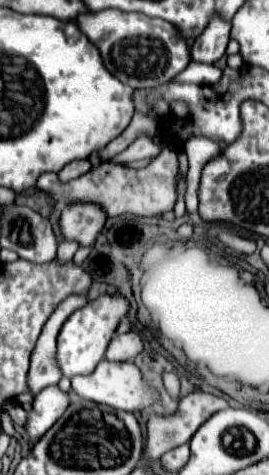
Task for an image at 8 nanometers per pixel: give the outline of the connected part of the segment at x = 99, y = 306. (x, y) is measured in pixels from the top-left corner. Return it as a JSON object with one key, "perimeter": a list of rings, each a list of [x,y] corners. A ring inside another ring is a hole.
{"perimeter":[[[100,294],[96,300],[90,300],[84,308],[76,310],[64,322],[58,334],[58,366],[66,378],[72,378],[76,374],[90,374],[96,368],[96,362],[102,360],[112,334],[128,310],[130,302],[122,294]]]}

